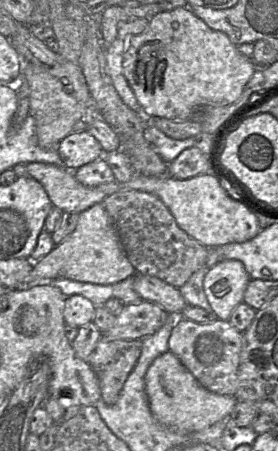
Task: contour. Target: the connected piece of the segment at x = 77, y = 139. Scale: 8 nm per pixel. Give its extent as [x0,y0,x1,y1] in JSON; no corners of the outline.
[57,130,104,171]

